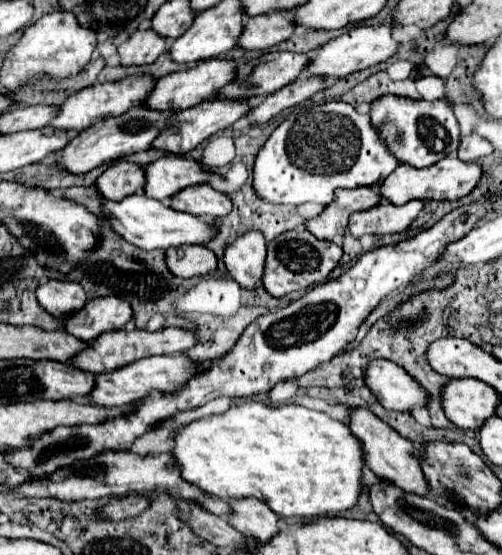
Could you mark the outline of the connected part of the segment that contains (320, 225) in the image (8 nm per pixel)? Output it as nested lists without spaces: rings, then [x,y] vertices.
[[[376,187],[368,189],[336,189],[336,199],[314,219],[306,221],[306,229],[318,239],[334,239],[346,233],[348,217],[354,211],[364,211],[380,203],[382,197]]]

